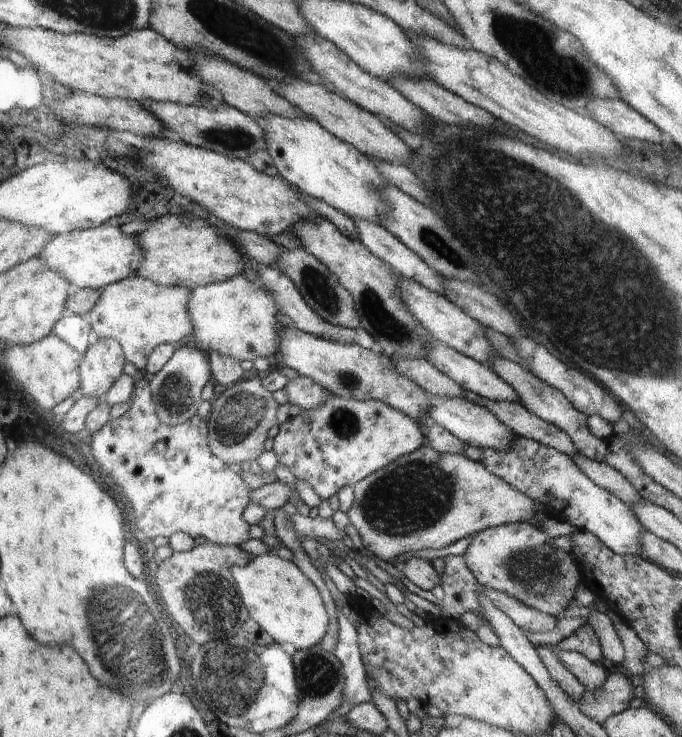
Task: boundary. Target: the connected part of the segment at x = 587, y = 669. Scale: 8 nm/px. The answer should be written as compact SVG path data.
M557 647L554 648L554 652L558 654L564 668L576 676L584 684L586 690L596 690L596 688L604 686L609 673L604 670L601 664L591 662L576 652L558 650Z

